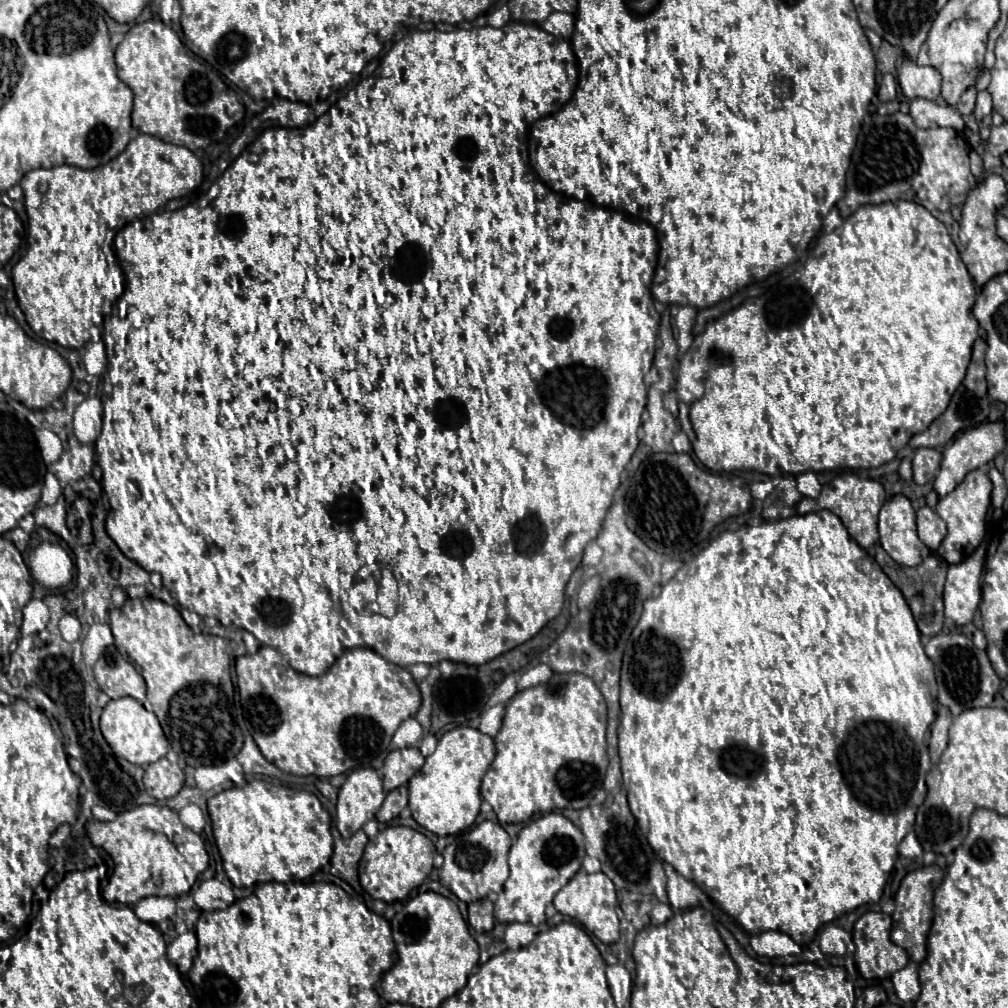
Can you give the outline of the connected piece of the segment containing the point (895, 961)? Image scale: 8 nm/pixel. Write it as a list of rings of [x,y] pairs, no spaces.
[[[866,912],[854,924],[854,932],[852,932],[852,938],[854,938],[854,944],[856,944],[854,960],[856,960],[856,966],[858,966],[860,974],[866,980],[890,978],[894,972],[902,970],[908,964],[906,950],[896,946],[890,940],[890,930],[892,930],[892,918],[888,914],[884,914],[884,912]]]

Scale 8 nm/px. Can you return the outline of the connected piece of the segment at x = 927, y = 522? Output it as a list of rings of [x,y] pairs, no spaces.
[[[928,506],[920,508],[916,512],[918,516],[918,536],[920,540],[930,548],[930,550],[938,550],[940,542],[946,536],[946,524],[944,520]]]

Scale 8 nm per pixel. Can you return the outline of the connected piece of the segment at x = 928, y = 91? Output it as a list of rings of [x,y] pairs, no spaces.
[[[902,60],[898,66],[898,84],[906,98],[928,98],[940,96],[940,74],[932,66],[918,66],[914,60]]]

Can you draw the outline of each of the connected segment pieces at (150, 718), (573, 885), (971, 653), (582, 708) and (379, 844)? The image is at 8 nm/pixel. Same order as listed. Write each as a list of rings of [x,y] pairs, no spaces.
[[[130,696],[110,700],[104,706],[104,712],[100,716],[100,730],[117,758],[124,758],[138,766],[146,766],[164,758],[170,748],[170,742],[166,740],[156,714],[148,712],[142,703]]]
[[[580,870],[553,899],[553,905],[560,914],[566,914],[574,920],[578,920],[588,932],[592,932],[600,942],[604,944],[612,944],[618,940],[618,932],[620,932],[620,922],[618,922],[618,914],[616,914],[616,906],[618,906],[618,898],[616,898],[616,888],[612,884],[612,880],[608,880],[606,874],[598,872],[598,874],[588,874],[584,870]]]
[[[958,632],[950,634],[938,634],[932,636],[926,644],[926,656],[934,662],[934,674],[938,682],[938,696],[936,700],[950,710],[952,716],[958,716],[960,712],[968,708],[978,706],[990,706],[994,694],[1000,690],[1000,678],[996,676],[994,668],[990,666],[990,660],[986,658],[986,652],[978,650],[974,642]]]
[[[554,674],[548,682],[538,684],[538,706],[536,686],[520,690],[506,704],[504,724],[494,738],[496,758],[490,764],[482,780],[482,798],[494,808],[500,824],[526,822],[536,814],[546,814],[562,808],[586,808],[602,786],[608,754],[606,754],[606,700],[598,686],[584,674]]]
[[[388,826],[380,830],[374,838],[370,838],[370,842],[366,844],[358,870],[360,884],[376,900],[384,902],[403,900],[430,874],[432,858],[434,844],[424,834],[406,826]]]

